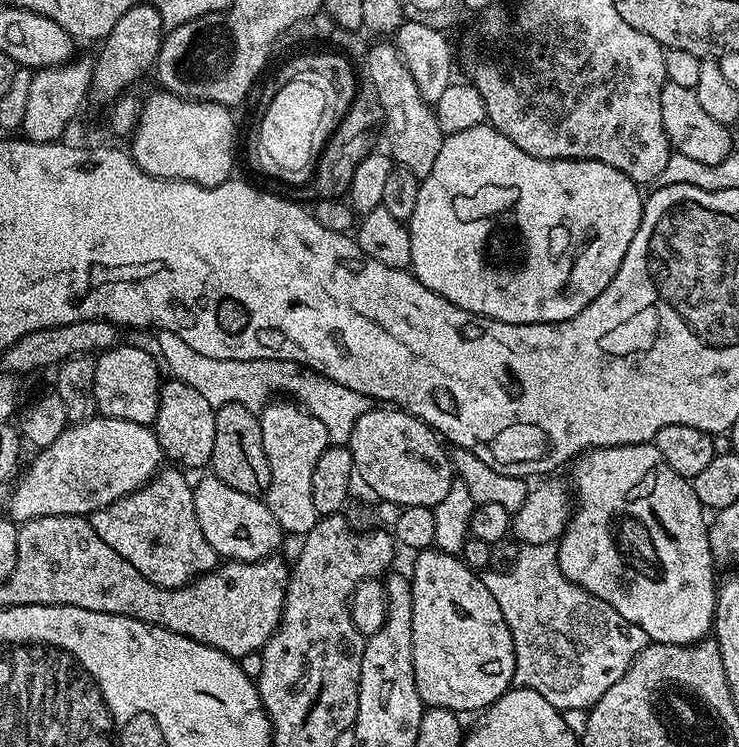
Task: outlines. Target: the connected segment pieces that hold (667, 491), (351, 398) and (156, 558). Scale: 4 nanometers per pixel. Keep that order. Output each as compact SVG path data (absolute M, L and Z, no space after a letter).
M652 442L627 444L621 448L593 448L583 453L571 465L570 471L572 471L570 484L574 489L574 507L572 517L569 518L568 524L564 528L564 535L560 537L556 549L562 574L566 574L566 578L571 584L582 586L582 590L594 594L594 598L602 598L602 602L614 606L614 610L618 610L618 614L622 614L622 618L626 618L626 622L640 626L651 643L697 644L699 640L705 639L712 632L712 622L716 619L716 589L718 587L716 571L718 571L718 565L712 559L710 550L710 538L708 537L710 524L707 519L704 521L706 509L698 502L698 494L694 494L691 479L675 472L670 466L670 462L666 462L666 458L662 458L662 454Z
M157 331L159 346L167 359L169 373L175 379L186 382L186 386L194 386L212 408L221 408L230 402L238 402L238 406L246 406L253 410L263 409L273 399L275 392L285 392L289 401L305 408L322 426L326 426L329 441L336 446L347 445L350 434L354 430L354 422L362 418L374 406L370 397L358 394L347 386L338 386L330 378L317 372L311 372L302 364L289 360L227 360L226 358L206 358L206 354L198 354L191 346L186 346L178 334Z
M161 467L137 492L99 508L90 517L94 534L110 550L122 554L142 578L163 588L180 588L218 567L214 546L206 542L202 526L198 526L198 514L194 514L193 485L183 475L187 476L179 467Z

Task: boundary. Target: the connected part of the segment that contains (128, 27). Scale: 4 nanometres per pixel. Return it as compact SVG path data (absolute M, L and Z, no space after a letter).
M138 2L118 18L114 30L99 45L100 53L95 53L92 65L91 99L107 105L118 96L123 96L135 80L153 71L160 47L164 45L166 26L158 10L150 2Z

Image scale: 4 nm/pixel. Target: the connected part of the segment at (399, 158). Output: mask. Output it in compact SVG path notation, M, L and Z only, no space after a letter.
M376 42L368 52L368 80L370 91L378 98L384 111L383 139L388 139L386 152L397 165L410 170L410 174L423 178L430 174L434 162L438 158L438 150L442 150L444 131L438 126L433 105L427 104L418 94L418 86L404 64L399 51L392 42Z

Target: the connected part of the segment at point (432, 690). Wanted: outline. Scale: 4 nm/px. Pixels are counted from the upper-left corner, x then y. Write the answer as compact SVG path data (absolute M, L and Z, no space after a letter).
M435 546L417 551L412 564L410 579L412 581L412 645L414 646L414 678L418 686L418 694L421 702L430 708L445 708L457 714L464 712L479 713L481 710L490 707L491 704L503 692L513 687L516 678L516 655L514 654L514 638L510 638L510 626L506 626L506 618L502 618L502 610L498 610L498 602L494 602L494 594L486 590L486 582L473 569L464 563L459 555L440 552Z

